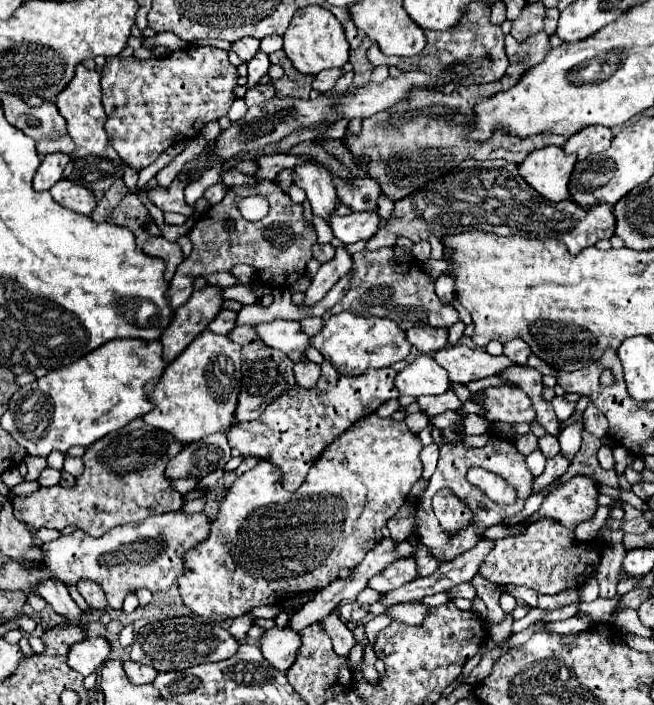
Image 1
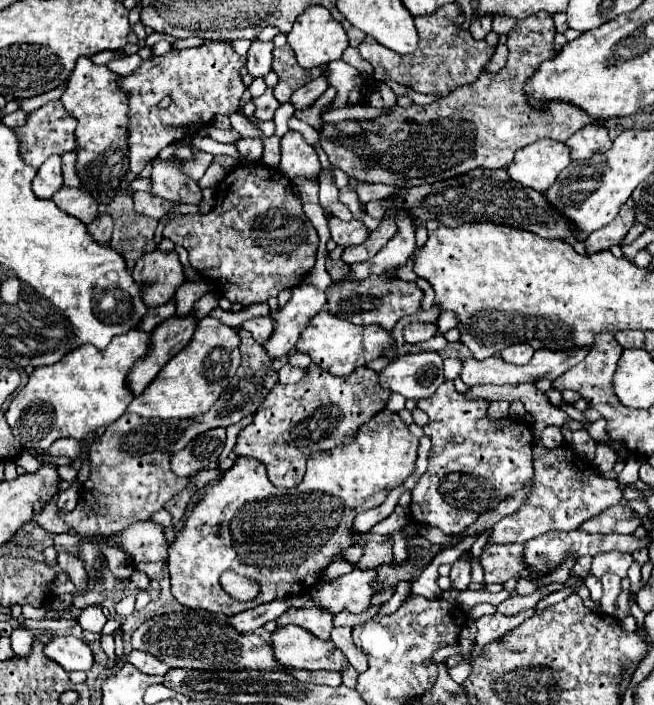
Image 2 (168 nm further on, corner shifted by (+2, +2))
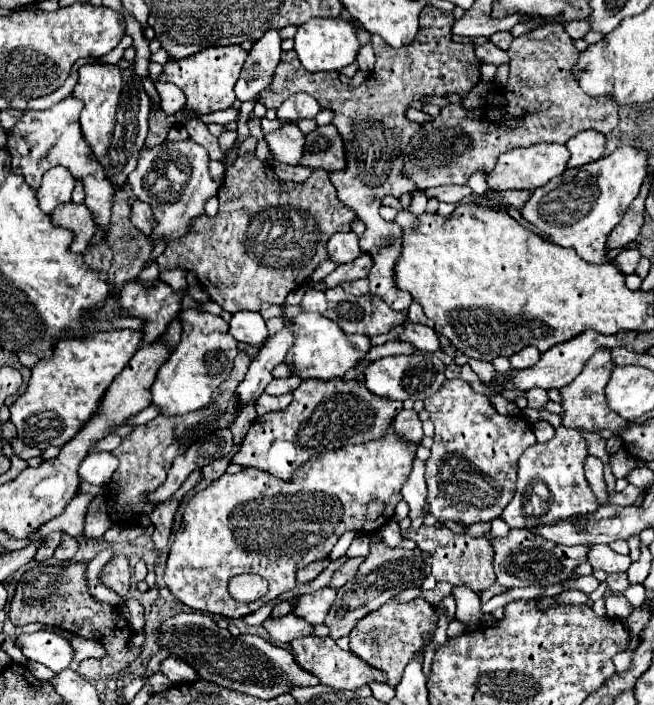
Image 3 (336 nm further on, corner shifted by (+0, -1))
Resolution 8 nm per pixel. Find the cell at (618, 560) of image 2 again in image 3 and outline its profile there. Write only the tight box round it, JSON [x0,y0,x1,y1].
[588,544,630,574]

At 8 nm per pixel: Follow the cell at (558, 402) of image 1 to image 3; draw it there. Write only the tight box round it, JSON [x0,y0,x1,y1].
[580,430,608,462]

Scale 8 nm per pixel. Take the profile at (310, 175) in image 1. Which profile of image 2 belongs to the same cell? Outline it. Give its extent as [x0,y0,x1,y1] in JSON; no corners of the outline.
[280,131,322,179]

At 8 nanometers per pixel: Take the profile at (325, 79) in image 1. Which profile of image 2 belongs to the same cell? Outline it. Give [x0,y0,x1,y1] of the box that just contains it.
[290,75,328,111]

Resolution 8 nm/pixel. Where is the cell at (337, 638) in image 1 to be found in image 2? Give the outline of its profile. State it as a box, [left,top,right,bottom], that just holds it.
[278,607,332,641]

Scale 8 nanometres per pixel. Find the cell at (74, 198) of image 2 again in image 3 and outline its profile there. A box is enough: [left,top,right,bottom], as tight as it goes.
[52,202,98,254]

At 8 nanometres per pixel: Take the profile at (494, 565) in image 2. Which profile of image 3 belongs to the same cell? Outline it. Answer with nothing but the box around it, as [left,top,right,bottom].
[402,526,496,592]

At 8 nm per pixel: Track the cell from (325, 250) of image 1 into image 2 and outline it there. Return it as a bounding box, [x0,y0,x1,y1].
[326,259,350,281]

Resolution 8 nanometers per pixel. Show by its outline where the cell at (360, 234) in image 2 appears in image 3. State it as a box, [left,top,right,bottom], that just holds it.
[328,232,362,264]

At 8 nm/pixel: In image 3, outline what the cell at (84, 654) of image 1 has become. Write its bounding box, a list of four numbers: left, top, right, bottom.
[16,632,74,673]

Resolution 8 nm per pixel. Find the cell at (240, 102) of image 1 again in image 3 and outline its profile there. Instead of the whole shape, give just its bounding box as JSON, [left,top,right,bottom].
[140,260,160,284]

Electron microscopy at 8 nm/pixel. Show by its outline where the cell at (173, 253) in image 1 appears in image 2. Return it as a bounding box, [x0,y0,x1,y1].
[132,249,184,307]

